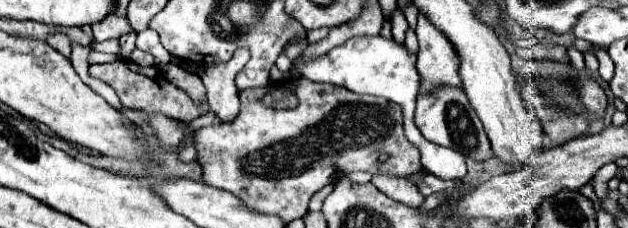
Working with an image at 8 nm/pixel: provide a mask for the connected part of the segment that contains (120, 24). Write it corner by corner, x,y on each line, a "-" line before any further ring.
107,16
103,22
93,24
93,32
95,32
95,40
103,42
103,40
111,40
111,38
121,38
123,34
131,34
135,32
133,26
129,26
127,16

